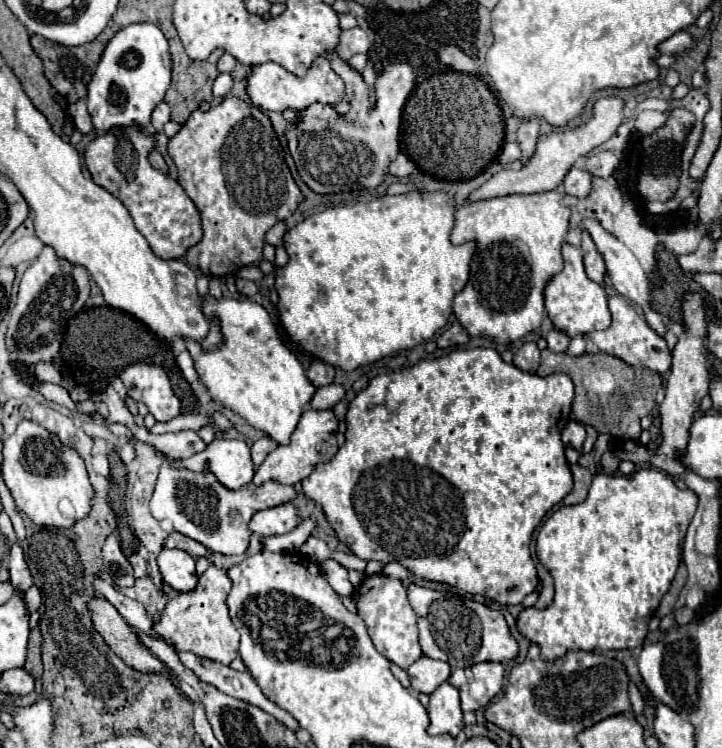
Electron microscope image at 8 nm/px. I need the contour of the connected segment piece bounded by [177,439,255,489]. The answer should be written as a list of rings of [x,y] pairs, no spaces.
[[[215,439],[211,445],[207,445],[205,451],[201,451],[189,459],[179,459],[177,465],[187,467],[191,471],[209,469],[227,489],[243,487],[243,485],[251,483],[251,479],[255,475],[251,451],[245,441]]]

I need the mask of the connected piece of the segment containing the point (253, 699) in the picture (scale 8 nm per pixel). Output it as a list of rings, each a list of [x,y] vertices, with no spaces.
[[[177,651],[177,655],[179,655],[181,663],[185,663],[185,667],[191,669],[201,681],[217,687],[219,691],[223,691],[235,699],[257,705],[259,709],[267,711],[269,715],[273,715],[277,721],[281,721],[289,729],[299,731],[299,723],[293,719],[293,715],[289,715],[277,703],[267,699],[263,695],[261,687],[255,683],[255,679],[249,673],[235,671],[231,667],[225,667],[225,665],[213,661],[213,659],[201,659],[199,655],[193,655],[189,651]]]

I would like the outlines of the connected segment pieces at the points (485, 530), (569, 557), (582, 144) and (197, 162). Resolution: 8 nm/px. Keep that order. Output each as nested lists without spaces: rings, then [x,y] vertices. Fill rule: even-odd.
[[[455,349],[439,359],[423,359],[413,367],[403,367],[393,372],[384,372],[371,379],[371,383],[349,403],[347,409],[347,431],[345,445],[337,451],[337,455],[317,465],[307,479],[301,481],[305,497],[313,499],[323,507],[323,513],[331,527],[335,529],[339,541],[351,549],[357,557],[369,561],[375,559],[379,563],[397,561],[417,577],[435,583],[447,583],[459,587],[467,593],[477,593],[489,597],[501,605],[519,605],[525,595],[533,593],[539,577],[535,563],[531,559],[531,535],[541,519],[563,501],[565,495],[573,489],[573,475],[569,463],[565,459],[565,445],[561,441],[561,431],[569,423],[571,403],[573,403],[573,381],[565,373],[553,373],[547,377],[539,377],[535,373],[521,371],[513,363],[505,363],[495,349]]]
[[[639,469],[631,477],[597,473],[589,497],[581,505],[557,509],[539,529],[537,557],[555,581],[555,599],[547,609],[527,607],[517,619],[525,639],[541,647],[543,659],[557,659],[565,651],[609,651],[627,649],[635,639],[635,627],[645,627],[661,597],[669,591],[681,561],[681,543],[695,515],[697,495],[677,489],[673,479],[655,471]]]
[[[605,97],[599,99],[593,107],[593,119],[587,121],[585,125],[577,127],[577,129],[555,129],[545,137],[539,137],[537,141],[537,151],[535,155],[519,169],[503,169],[497,175],[493,175],[485,185],[481,185],[475,193],[471,193],[471,201],[479,201],[479,199],[491,199],[491,197],[501,197],[501,195],[513,195],[513,193],[543,193],[543,191],[553,191],[561,185],[563,177],[567,175],[567,171],[573,167],[573,163],[579,157],[585,157],[591,149],[599,147],[601,143],[605,143],[621,125],[623,119],[623,107],[625,103],[619,97]]]
[[[223,97],[223,101],[209,111],[195,109],[191,113],[179,133],[169,139],[169,155],[177,165],[179,185],[199,209],[203,221],[203,239],[185,253],[187,263],[213,277],[229,277],[243,265],[259,265],[263,259],[261,251],[265,245],[265,233],[277,221],[291,217],[303,201],[303,193],[291,177],[285,163],[285,151],[269,117],[259,107],[239,97]]]

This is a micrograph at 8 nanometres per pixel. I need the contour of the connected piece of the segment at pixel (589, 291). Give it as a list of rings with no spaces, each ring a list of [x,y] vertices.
[[[565,243],[563,259],[565,259],[563,271],[559,275],[555,275],[545,287],[545,309],[547,309],[549,319],[553,321],[555,329],[565,331],[565,335],[569,335],[569,337],[587,335],[591,331],[603,331],[605,327],[611,325],[611,311],[607,307],[607,293],[603,289],[603,285],[593,283],[585,275],[583,253],[579,247]]]

